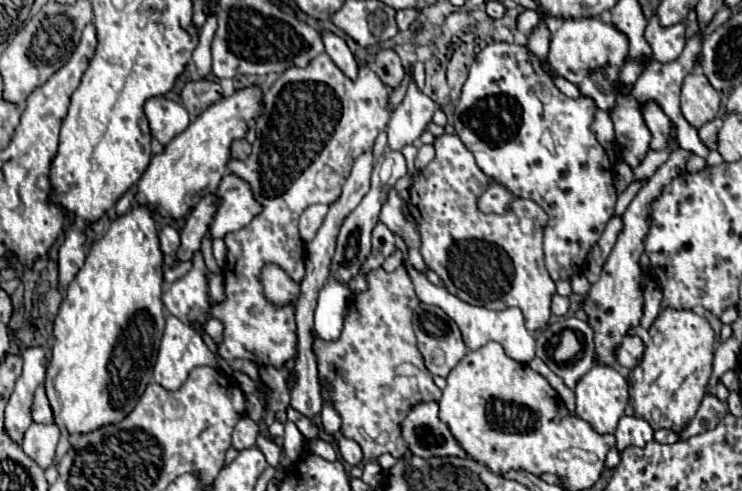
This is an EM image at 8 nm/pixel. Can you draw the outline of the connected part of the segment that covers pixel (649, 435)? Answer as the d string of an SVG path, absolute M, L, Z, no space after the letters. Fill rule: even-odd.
M622 416L616 430L616 446L622 452L626 446L644 446L654 438L652 426L638 416Z

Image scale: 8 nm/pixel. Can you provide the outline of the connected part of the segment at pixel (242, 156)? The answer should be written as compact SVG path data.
M234 140L234 146L232 146L232 158L236 160L246 160L252 152L252 146L246 142L246 140Z

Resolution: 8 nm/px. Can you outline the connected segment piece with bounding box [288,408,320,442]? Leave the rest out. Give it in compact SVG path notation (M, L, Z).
M288 408L288 420L292 420L292 422L298 426L298 430L304 434L306 440L310 440L310 442L318 440L318 432L320 432L320 428L314 424L314 420L302 416L302 414L296 412L294 408Z

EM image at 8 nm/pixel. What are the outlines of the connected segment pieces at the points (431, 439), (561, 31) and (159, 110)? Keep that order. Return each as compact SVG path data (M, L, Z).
M420 402L412 406L408 416L402 420L400 430L414 456L424 460L434 456L468 458L450 428L438 418L438 402Z
M596 18L564 20L564 24L552 34L550 52L542 60L542 68L548 74L566 78L576 84L584 96L594 98L600 110L612 112L616 106L616 80L620 66L628 56L628 38L612 24L602 24Z
M164 96L150 98L144 106L144 112L148 116L152 136L162 146L166 146L176 134L180 134L182 130L186 130L190 126L188 112L184 108L180 108L180 104L168 100Z

